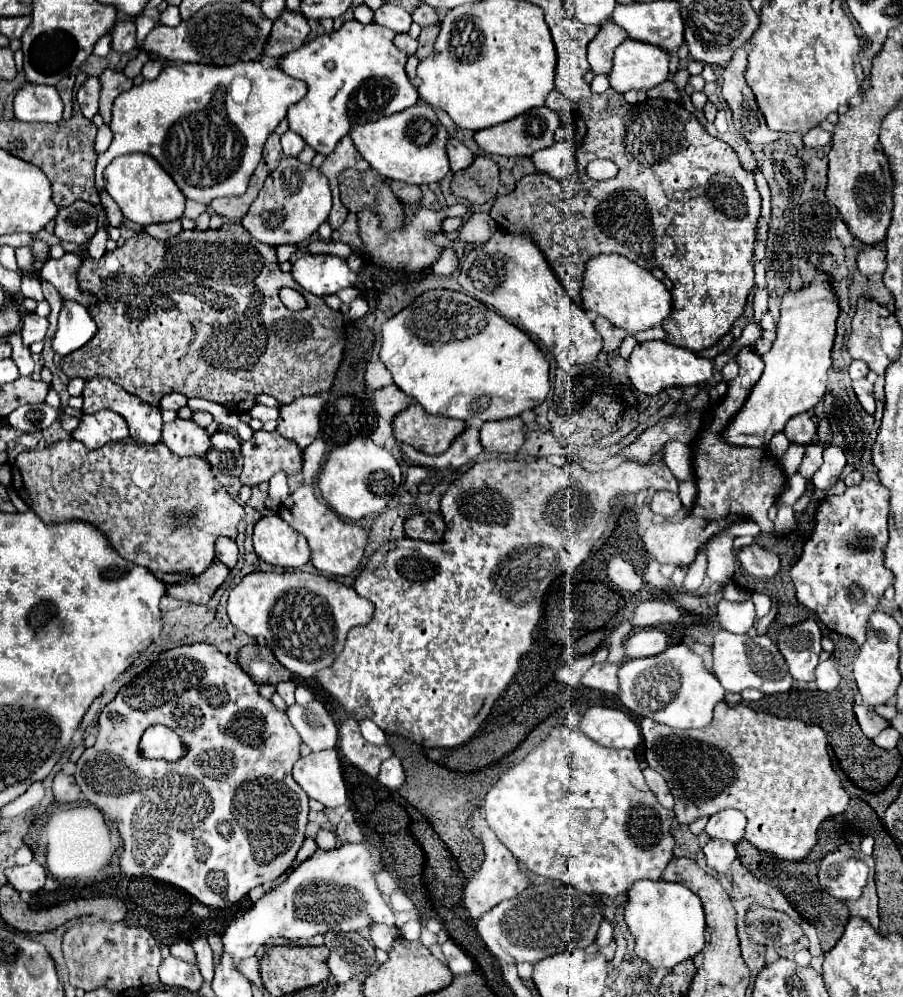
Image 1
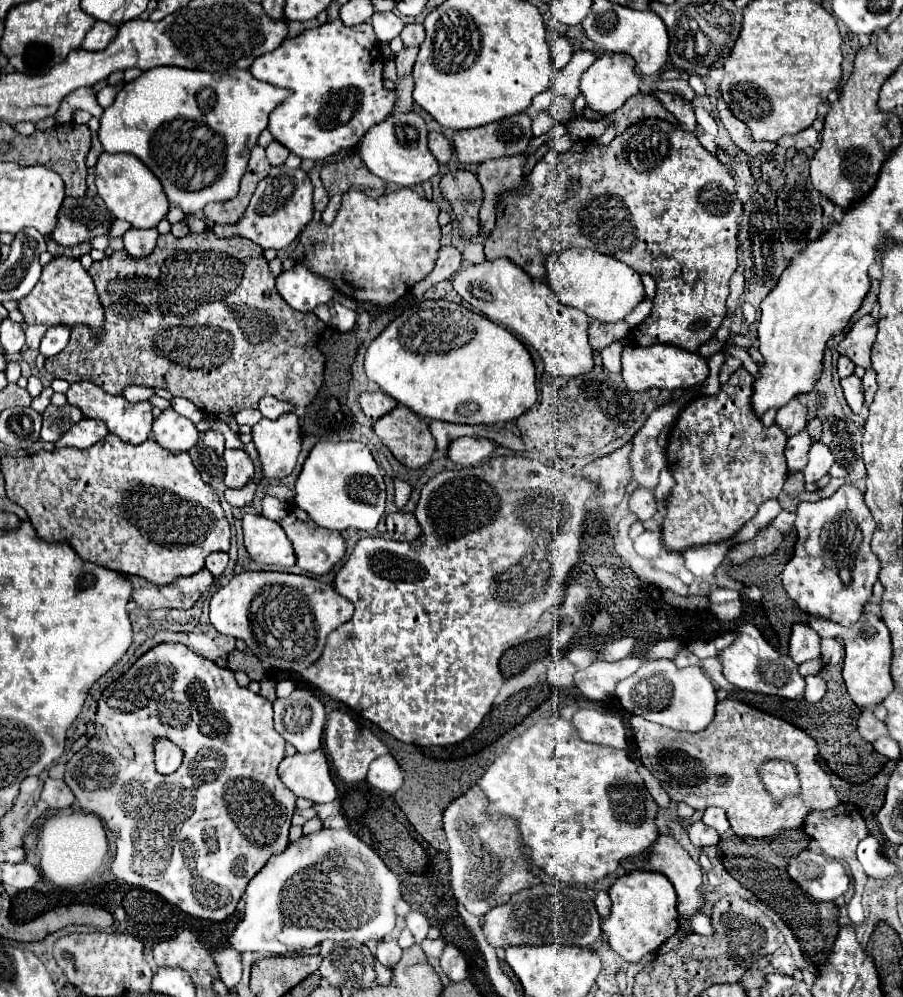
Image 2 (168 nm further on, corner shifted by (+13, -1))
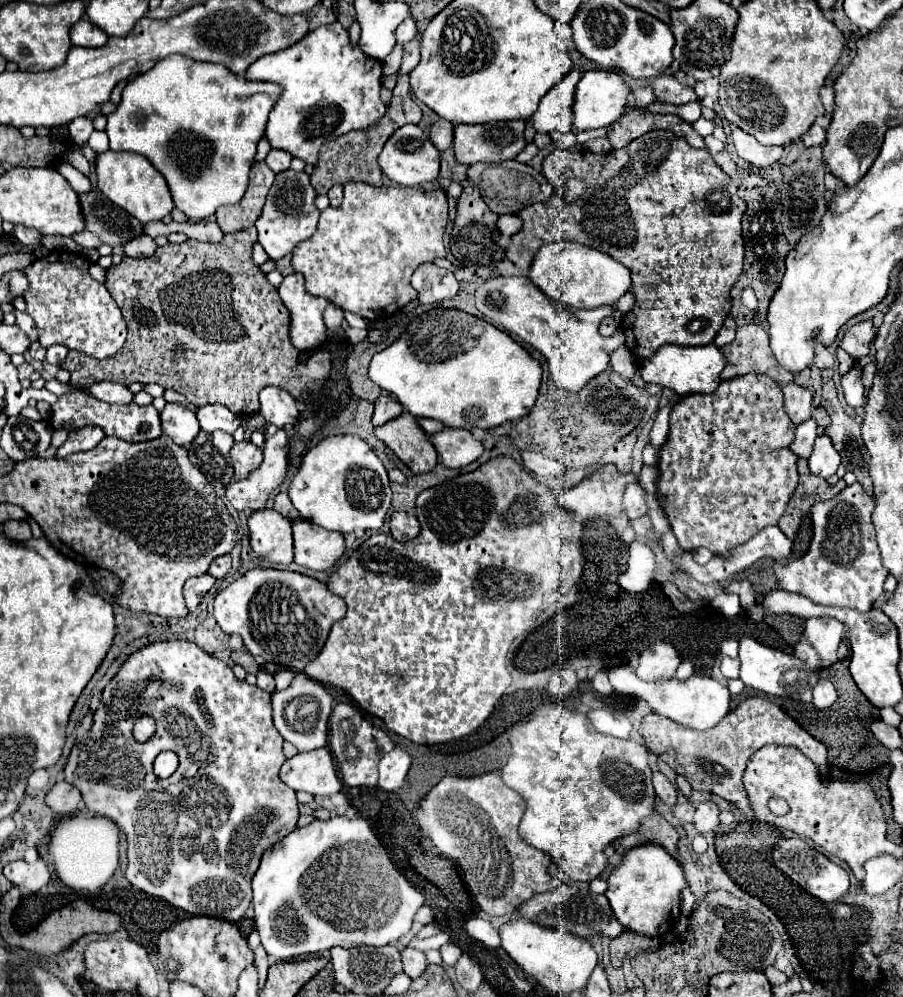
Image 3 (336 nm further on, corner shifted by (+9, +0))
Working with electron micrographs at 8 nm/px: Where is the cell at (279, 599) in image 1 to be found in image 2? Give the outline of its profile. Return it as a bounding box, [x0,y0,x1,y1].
[211,572,355,672]

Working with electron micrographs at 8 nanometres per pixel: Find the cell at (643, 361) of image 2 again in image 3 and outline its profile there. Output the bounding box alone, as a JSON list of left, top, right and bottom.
[641,343,727,395]

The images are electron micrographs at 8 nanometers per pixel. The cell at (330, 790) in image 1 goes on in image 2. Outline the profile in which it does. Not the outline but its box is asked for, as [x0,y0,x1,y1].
[279,750,337,804]

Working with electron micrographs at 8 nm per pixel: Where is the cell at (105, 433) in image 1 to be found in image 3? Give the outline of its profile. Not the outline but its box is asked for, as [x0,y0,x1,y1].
[57,427,103,457]

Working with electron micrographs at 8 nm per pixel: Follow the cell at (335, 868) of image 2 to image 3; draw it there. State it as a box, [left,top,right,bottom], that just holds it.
[253,815,425,961]

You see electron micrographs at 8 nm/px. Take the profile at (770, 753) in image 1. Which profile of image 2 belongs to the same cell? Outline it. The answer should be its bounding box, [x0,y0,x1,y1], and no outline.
[629,698,839,838]

